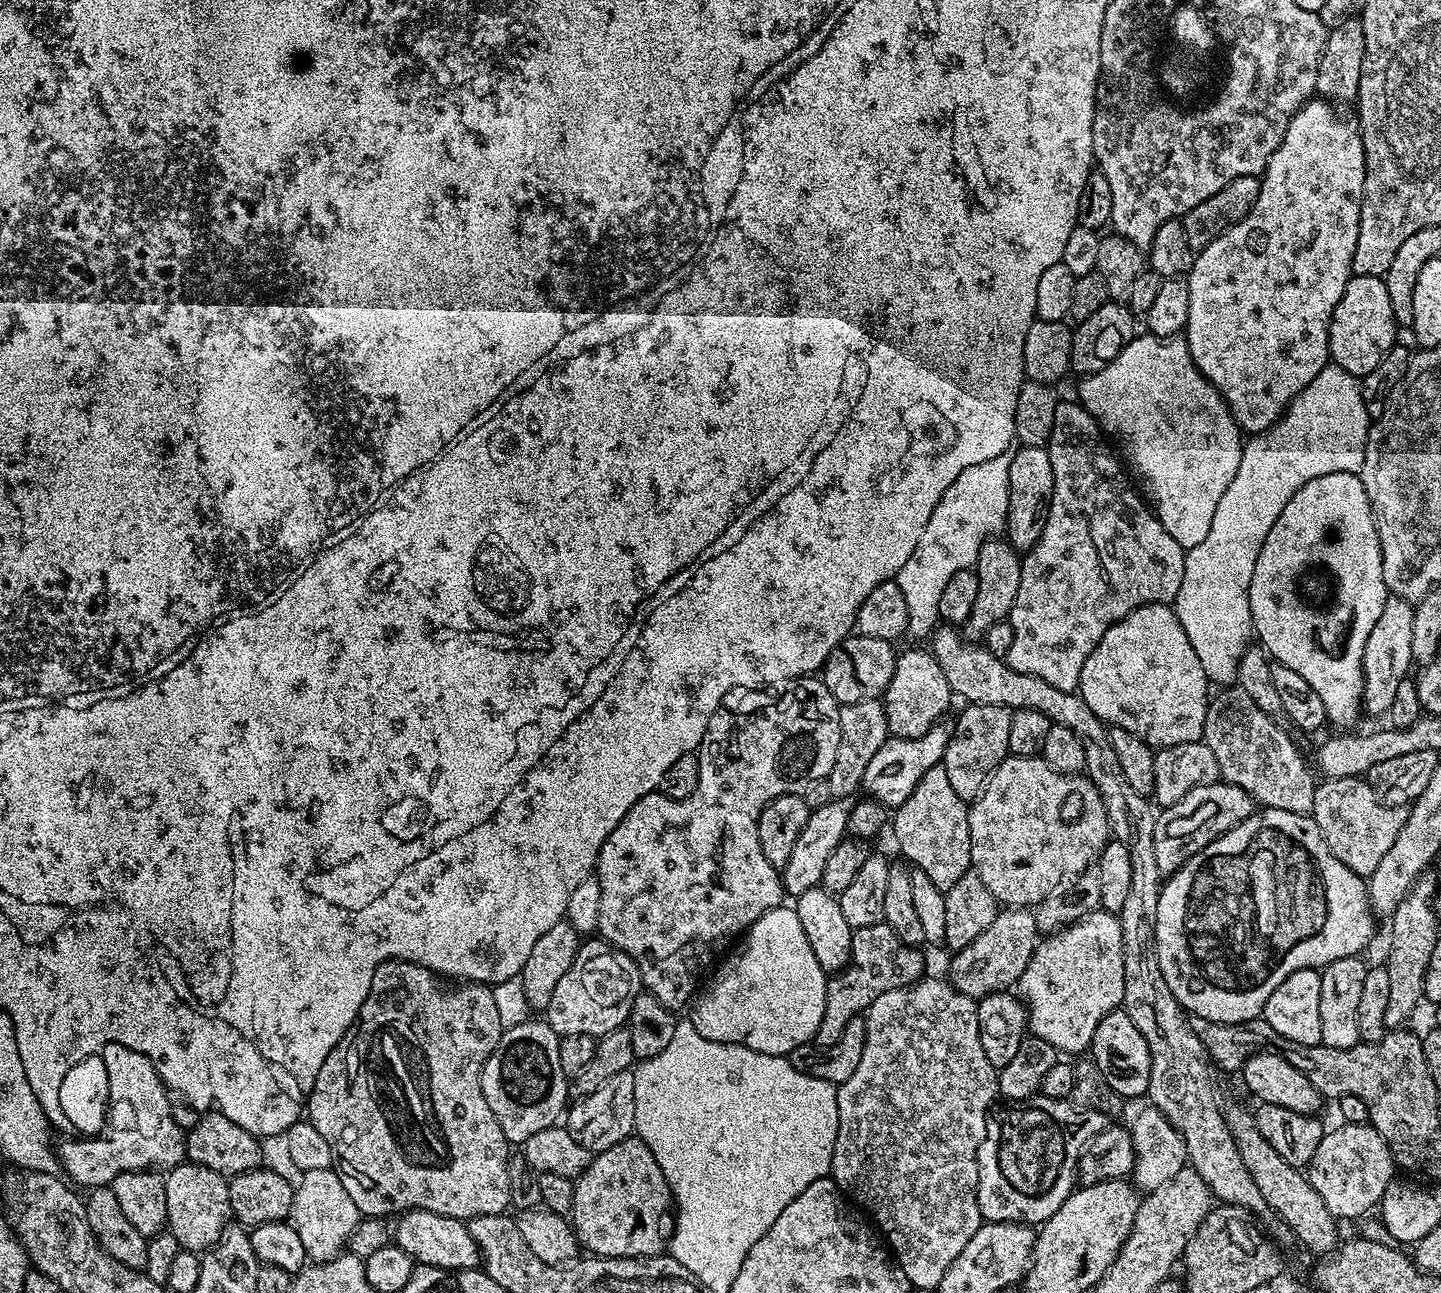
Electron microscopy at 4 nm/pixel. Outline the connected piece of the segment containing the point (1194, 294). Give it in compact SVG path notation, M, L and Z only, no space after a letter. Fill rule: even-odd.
M1313 98L1303 104L1294 114L1286 130L1286 138L1274 150L1268 163L1268 169L1262 174L1258 202L1234 226L1226 229L1221 236L1214 238L1196 252L1196 261L1186 277L1190 290L1190 318L1186 329L1188 349L1198 366L1198 370L1220 391L1228 409L1244 434L1263 434L1284 415L1292 399L1318 378L1320 371L1330 362L1328 354L1328 327L1334 314L1334 306L1346 290L1346 282L1352 277L1352 259L1358 242L1360 229L1360 207L1364 197L1364 147L1359 127L1344 116L1339 116L1337 109L1323 98Z

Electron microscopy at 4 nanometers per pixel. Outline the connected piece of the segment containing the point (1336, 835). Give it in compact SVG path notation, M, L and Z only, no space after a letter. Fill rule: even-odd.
M1331 777L1317 785L1311 815L1334 856L1350 866L1355 873L1366 878L1375 872L1383 856L1392 848L1405 824L1408 812L1403 805L1390 805L1380 800L1371 783L1361 777L1346 779Z

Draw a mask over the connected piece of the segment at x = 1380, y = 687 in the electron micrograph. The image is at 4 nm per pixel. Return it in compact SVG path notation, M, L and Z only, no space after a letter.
M1389 595L1370 638L1366 638L1364 647L1364 699L1362 708L1372 716L1383 717L1394 706L1394 694L1398 691L1398 682L1409 675L1408 667L1414 664L1412 643L1414 642L1414 622L1416 610L1413 601L1404 600L1401 596Z

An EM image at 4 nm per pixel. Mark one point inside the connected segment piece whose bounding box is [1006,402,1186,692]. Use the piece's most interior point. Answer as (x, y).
(1104, 553)

